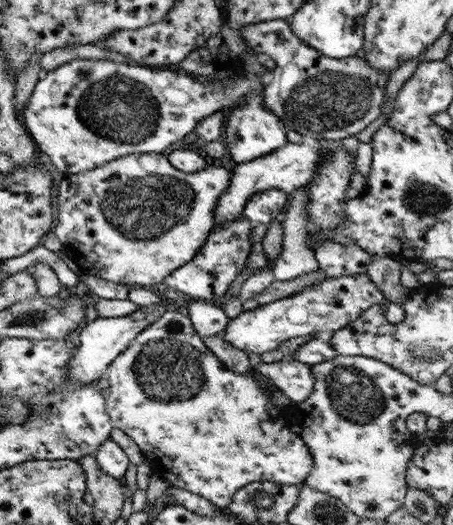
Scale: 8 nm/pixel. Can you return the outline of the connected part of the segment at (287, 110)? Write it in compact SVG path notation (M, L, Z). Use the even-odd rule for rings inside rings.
M288 18L244 26L244 29L240 30L240 38L259 57L274 60L276 65L264 77L262 106L280 118L286 130L298 132L304 139L339 142L345 136L353 136L361 132L369 122L381 114L381 104L383 104L383 94L389 74L382 70L372 70L368 62L365 62L359 54L338 59L326 57L299 40L290 31Z

